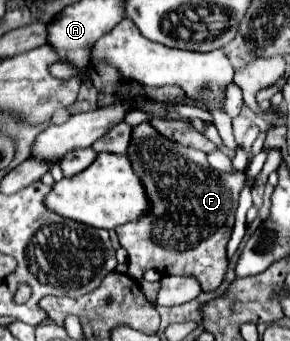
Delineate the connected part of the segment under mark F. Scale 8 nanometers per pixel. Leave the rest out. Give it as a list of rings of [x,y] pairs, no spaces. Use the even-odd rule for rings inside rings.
[[[148,122],[132,128],[128,158],[150,198],[150,210],[138,222],[126,222],[116,228],[120,246],[128,252],[128,276],[140,282],[142,274],[150,268],[160,274],[194,274],[204,292],[216,290],[226,274],[226,246],[246,174],[242,174],[240,184],[236,172],[216,172],[204,152],[174,144]]]

